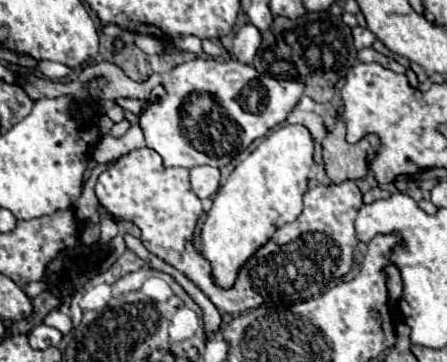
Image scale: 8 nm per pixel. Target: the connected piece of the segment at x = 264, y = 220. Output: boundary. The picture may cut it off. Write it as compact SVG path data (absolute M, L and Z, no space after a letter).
M280 125L274 131L270 131L268 137L240 163L236 169L230 173L228 181L218 189L214 195L214 203L208 211L208 217L202 225L200 239L202 239L202 249L200 253L204 259L208 259L212 267L212 279L220 289L234 287L236 275L240 267L264 245L268 239L272 239L274 231L280 225L292 223L300 213L302 213L302 195L308 189L308 171L314 165L312 159L314 153L314 143L310 137L310 131L302 125Z

